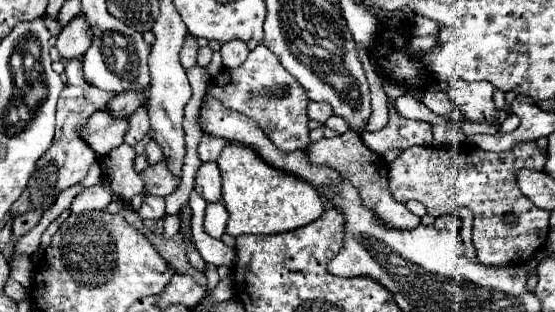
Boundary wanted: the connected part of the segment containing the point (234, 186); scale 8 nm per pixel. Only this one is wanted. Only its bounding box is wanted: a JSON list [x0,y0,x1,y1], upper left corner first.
[217,144,325,234]

